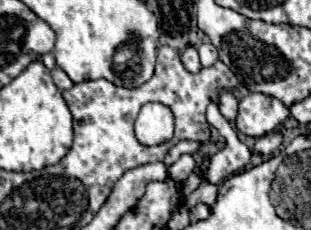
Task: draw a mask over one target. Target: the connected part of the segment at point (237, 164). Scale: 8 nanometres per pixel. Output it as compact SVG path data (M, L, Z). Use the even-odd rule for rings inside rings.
M216 103L208 105L208 123L212 127L218 129L220 135L224 135L226 139L226 147L223 147L210 157L208 169L202 173L202 179L206 179L208 183L220 185L224 179L228 179L230 175L238 173L252 157L250 149L238 139L236 131L232 129L232 125L222 117L222 113L218 111Z

